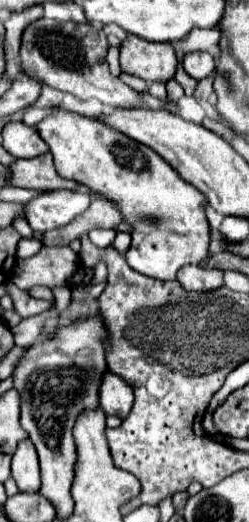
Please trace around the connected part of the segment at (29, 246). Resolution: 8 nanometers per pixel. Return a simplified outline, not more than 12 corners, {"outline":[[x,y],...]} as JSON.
{"outline":[[22,238],[16,257],[29,258],[42,248],[40,240]]}

